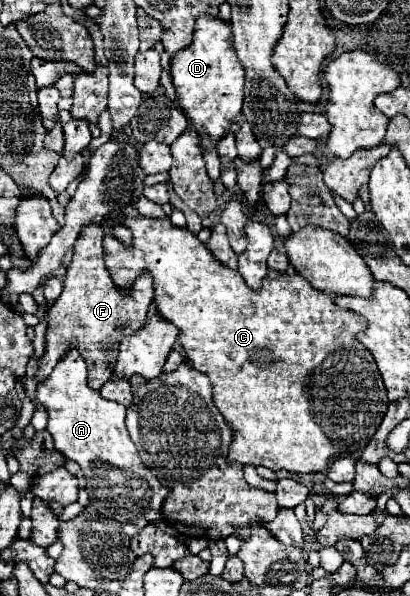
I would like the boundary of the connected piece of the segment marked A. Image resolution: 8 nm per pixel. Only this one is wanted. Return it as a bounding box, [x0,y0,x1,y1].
[36,350,170,526]

